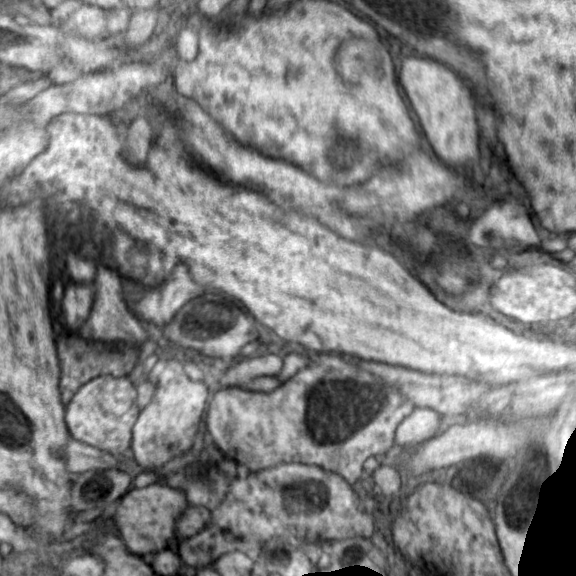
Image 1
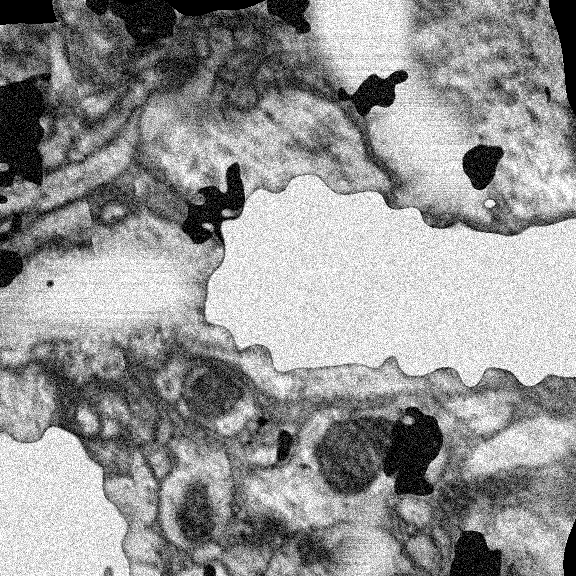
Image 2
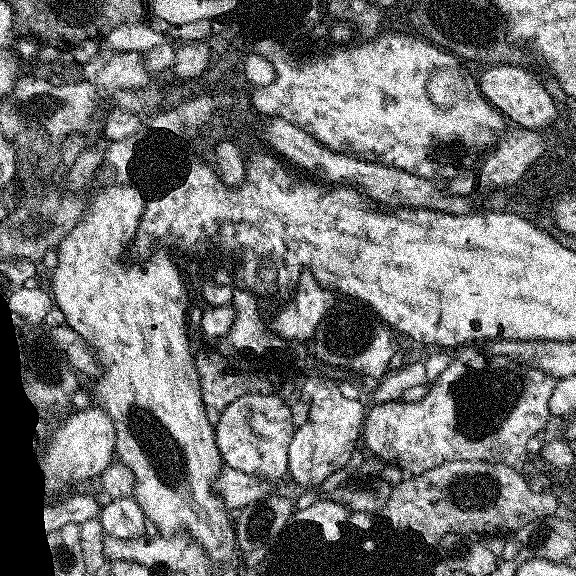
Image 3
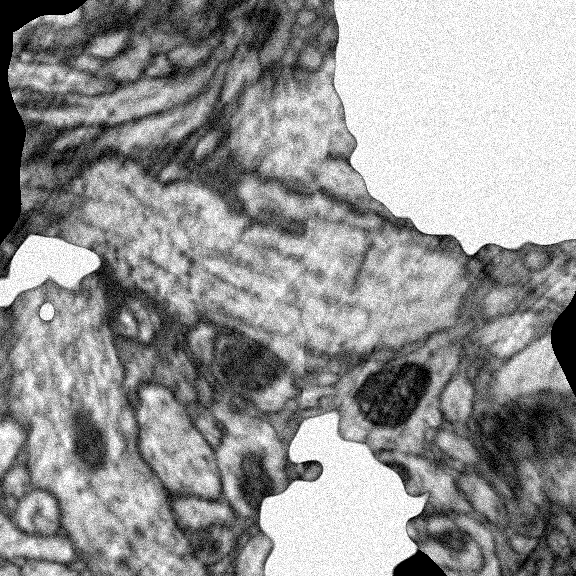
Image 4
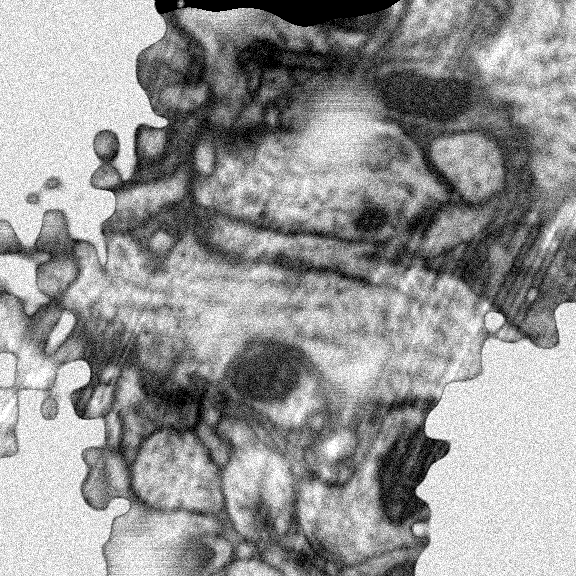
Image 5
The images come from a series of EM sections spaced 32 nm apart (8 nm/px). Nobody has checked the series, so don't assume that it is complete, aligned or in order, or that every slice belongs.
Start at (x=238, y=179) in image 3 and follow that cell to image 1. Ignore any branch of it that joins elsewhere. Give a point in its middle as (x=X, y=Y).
(x=141, y=133)

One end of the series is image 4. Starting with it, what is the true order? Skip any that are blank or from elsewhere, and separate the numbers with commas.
4, 2, 5, 1, 3

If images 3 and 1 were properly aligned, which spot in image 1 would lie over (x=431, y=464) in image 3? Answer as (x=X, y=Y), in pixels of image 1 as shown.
(x=269, y=462)

